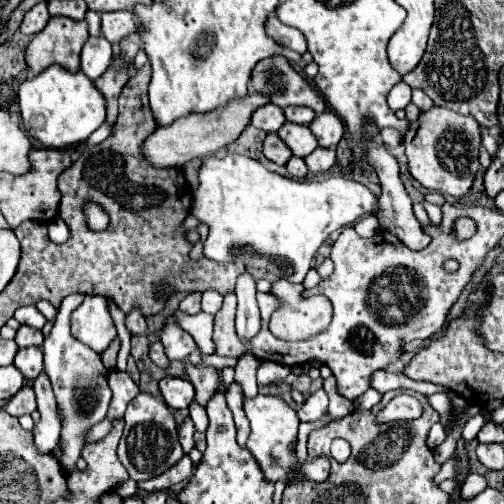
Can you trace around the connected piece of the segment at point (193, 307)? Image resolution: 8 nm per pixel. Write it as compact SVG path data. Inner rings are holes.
M191 292L183 298L183 312L185 314L199 314L201 310L201 292Z

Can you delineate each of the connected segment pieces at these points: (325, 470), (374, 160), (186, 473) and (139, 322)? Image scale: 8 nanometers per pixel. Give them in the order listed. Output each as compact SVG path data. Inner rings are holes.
M255 396L253 400L245 400L243 402L243 410L251 422L251 436L247 440L247 448L253 454L253 458L259 462L261 472L265 476L265 480L269 482L285 482L291 484L291 480L295 480L297 476L309 480L309 482L325 482L329 472L331 472L331 464L327 456L317 456L317 458L307 458L305 462L297 460L297 452L291 444L297 442L297 434L299 434L299 416L297 412L279 396Z
M367 128L367 136L363 136L369 144L367 144L367 150L369 150L369 162L373 164L373 168L377 170L377 176L379 176L379 182L381 182L381 196L379 196L379 212L377 212L377 220L379 220L379 226L383 230L389 230L391 234L395 234L403 244L407 244L407 248L411 250L423 250L429 246L431 242L431 236L427 236L423 230L421 230L421 224L417 222L417 218L413 216L413 210L411 210L411 200L407 196L407 190L399 178L399 164L397 160L387 152L385 144L375 136L375 128Z
M183 456L175 466L171 466L167 472L163 472L163 476L159 476L155 480L149 480L145 484L139 484L139 488L145 490L145 492L167 490L177 482L185 482L191 474L193 474L193 462L189 460L189 456Z
M129 312L125 324L127 324L127 330L129 330L131 334L147 334L147 332L149 332L147 320L143 318L141 312Z

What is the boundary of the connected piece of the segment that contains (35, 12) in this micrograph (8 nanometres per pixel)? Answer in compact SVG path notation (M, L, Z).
M41 2L41 4L33 6L33 8L25 14L25 18L23 18L19 30L21 30L23 34L27 34L27 36L33 36L33 34L37 34L37 32L41 32L41 30L45 28L47 20L49 20L47 4Z

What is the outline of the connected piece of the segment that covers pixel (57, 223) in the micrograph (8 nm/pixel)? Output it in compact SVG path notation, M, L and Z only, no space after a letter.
M55 218L55 220L51 220L49 224L47 224L47 228L49 228L49 238L53 240L53 242L65 242L67 238L69 238L69 228L67 228L67 224L61 220L61 218Z

